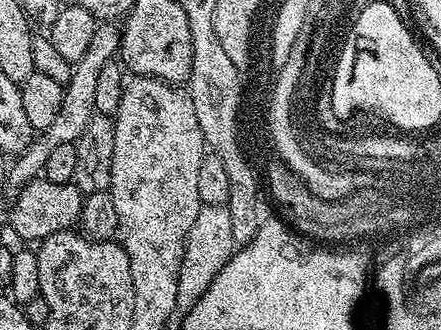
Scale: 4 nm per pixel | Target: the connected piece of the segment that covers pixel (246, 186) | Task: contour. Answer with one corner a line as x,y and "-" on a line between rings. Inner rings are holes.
197,88
197,96
188,97
193,104
201,132
205,136
208,151
219,157
227,170
227,182
231,185
227,207
231,214
233,243
237,246
250,244
259,230
261,221
270,219
271,204
263,195
262,181
257,181
252,166
245,161
246,153
239,143
239,131
236,128
236,120
233,119
233,88

